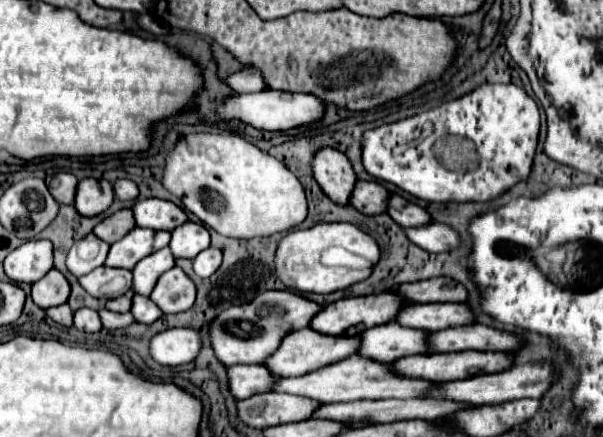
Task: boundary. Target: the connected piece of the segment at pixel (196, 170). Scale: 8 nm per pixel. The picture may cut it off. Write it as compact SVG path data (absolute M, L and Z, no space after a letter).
M189 133L165 157L163 187L219 235L251 239L297 227L307 215L301 183L287 167L235 133Z

